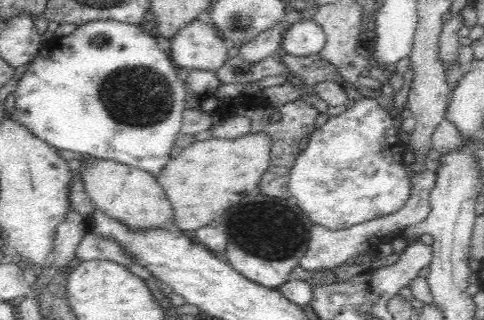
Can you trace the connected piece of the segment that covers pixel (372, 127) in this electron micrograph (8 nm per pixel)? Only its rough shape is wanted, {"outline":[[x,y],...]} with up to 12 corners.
{"outline":[[371,97],[330,117],[290,195],[334,231],[394,215],[411,182]]}

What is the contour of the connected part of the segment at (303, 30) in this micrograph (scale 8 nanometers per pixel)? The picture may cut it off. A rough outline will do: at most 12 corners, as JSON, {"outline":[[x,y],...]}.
{"outline":[[314,20],[291,25],[282,48],[289,55],[312,56],[326,44]]}

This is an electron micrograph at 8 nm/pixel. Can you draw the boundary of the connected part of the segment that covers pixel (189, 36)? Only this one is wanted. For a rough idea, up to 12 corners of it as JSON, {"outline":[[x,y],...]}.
{"outline":[[197,19],[165,46],[182,74],[216,72],[228,59],[221,35]]}

